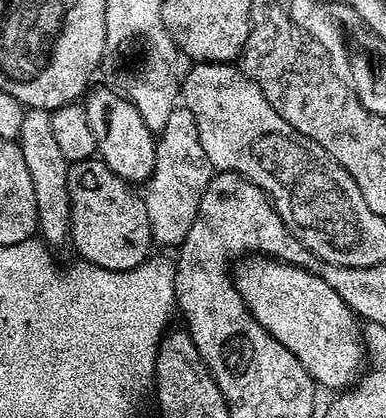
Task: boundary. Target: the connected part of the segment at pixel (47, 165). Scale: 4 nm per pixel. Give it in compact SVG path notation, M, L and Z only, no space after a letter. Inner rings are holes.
M25 110L17 140L31 174L32 185L35 186L39 236L47 246L57 249L62 244L66 245L70 236L70 198L67 195L70 163L57 148L52 134L51 112Z

